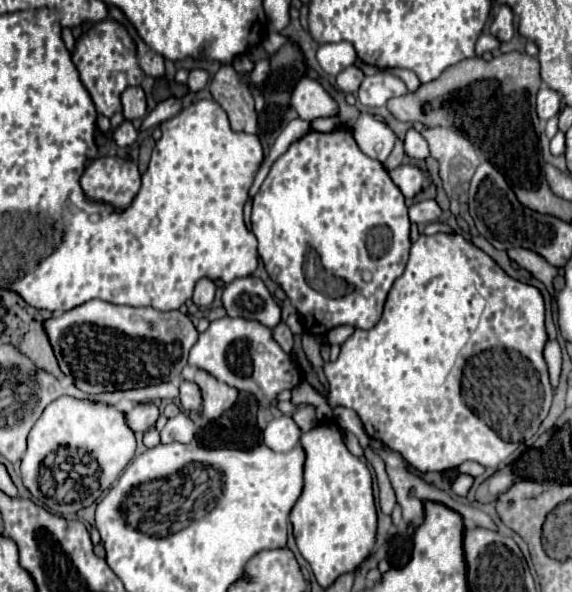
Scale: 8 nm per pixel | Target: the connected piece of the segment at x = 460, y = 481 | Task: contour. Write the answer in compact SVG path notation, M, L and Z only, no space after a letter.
M449 470L449 472L445 472L445 476L447 476L447 478L455 476L455 482L453 482L451 490L453 490L457 496L467 496L467 492L469 492L469 488L471 488L471 484L474 482L474 479L471 476L459 474L457 470Z

